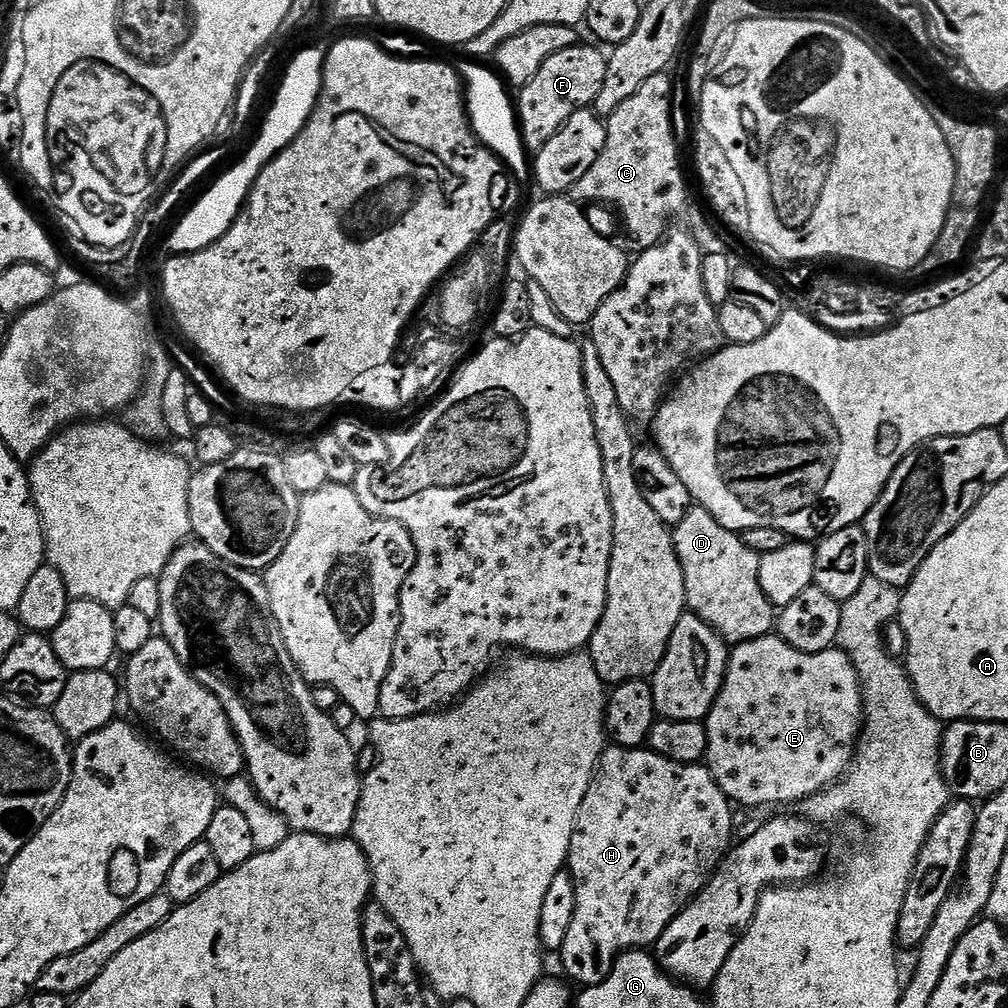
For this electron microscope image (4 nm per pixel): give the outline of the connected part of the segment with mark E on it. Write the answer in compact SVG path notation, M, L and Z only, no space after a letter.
M769 634L762 638L754 638L745 644L737 644L731 649L728 658L728 669L722 682L722 690L706 717L704 729L708 739L708 755L706 766L712 771L714 782L726 795L733 805L744 810L752 808L764 808L767 804L796 804L816 796L823 792L825 788L835 784L841 776L847 772L852 764L852 757L856 755L856 745L860 739L860 733L864 726L864 691L860 688L860 679L850 662L850 658L845 652L841 652L839 647L827 648L824 652L803 652L794 650L778 634Z

